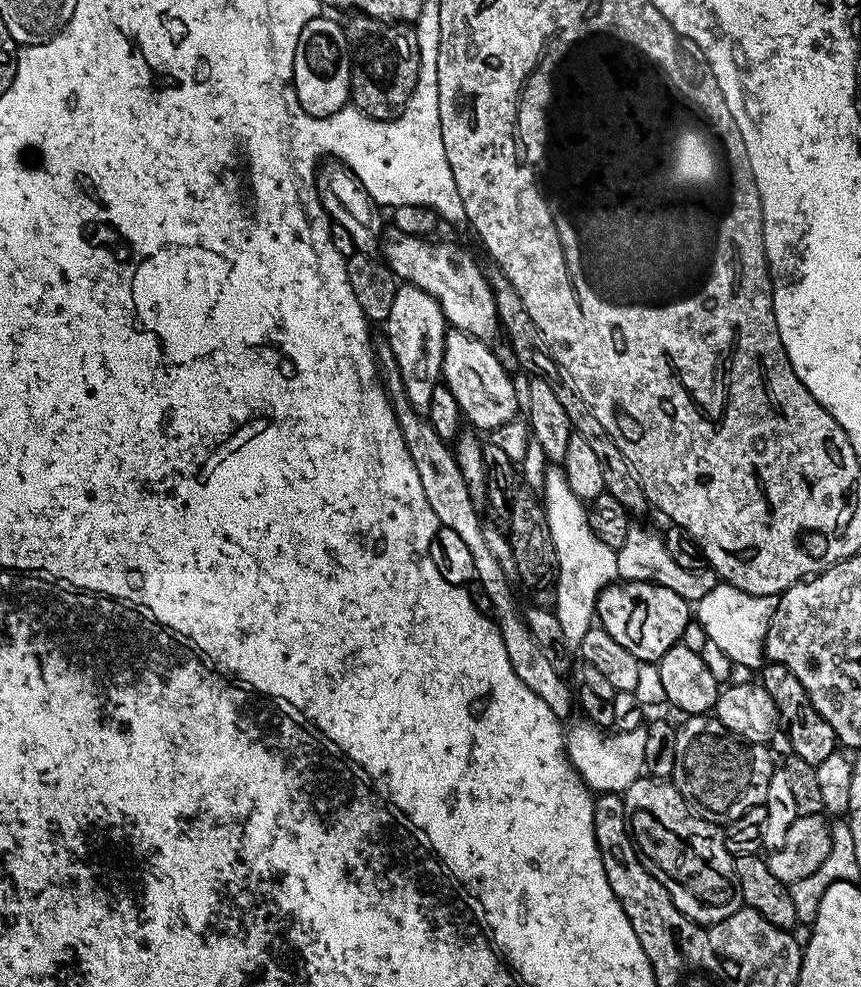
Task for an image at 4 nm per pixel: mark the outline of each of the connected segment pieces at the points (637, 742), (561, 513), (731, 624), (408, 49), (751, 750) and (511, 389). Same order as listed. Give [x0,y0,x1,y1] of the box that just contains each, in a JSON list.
[[566,723,646,793],[542,462,618,646],[694,582,776,669],[346,14,422,120],[670,715,774,826],[443,330,522,430]]

